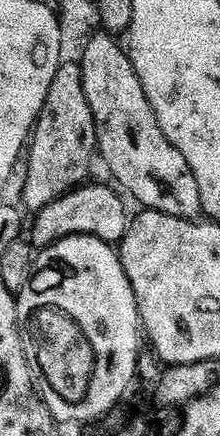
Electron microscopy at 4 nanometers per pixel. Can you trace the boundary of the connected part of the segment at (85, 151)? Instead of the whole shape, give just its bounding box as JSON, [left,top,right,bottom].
[21,64,98,214]

